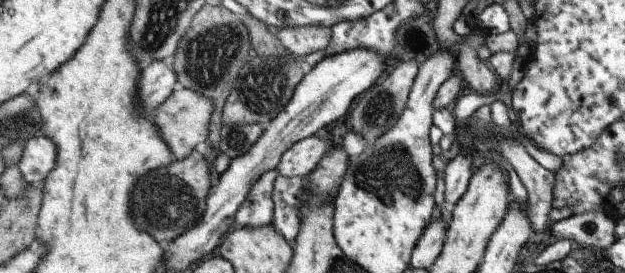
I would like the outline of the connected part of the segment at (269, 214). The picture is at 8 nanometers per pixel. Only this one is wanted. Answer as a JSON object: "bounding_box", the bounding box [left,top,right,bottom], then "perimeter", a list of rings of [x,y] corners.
{"bounding_box":[235,170,279,228],"perimeter":[[[270,170],[258,180],[246,201],[243,201],[239,207],[240,211],[235,217],[235,227],[259,228],[273,223],[275,216],[273,193],[279,174]]]}

